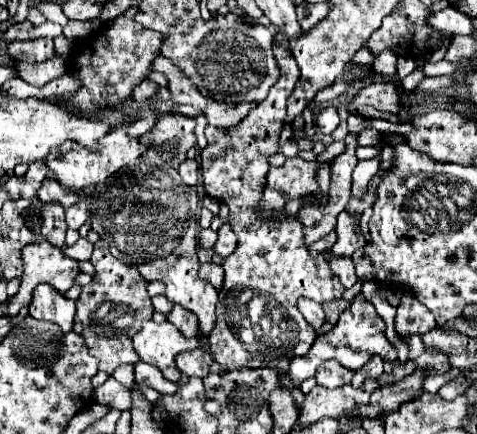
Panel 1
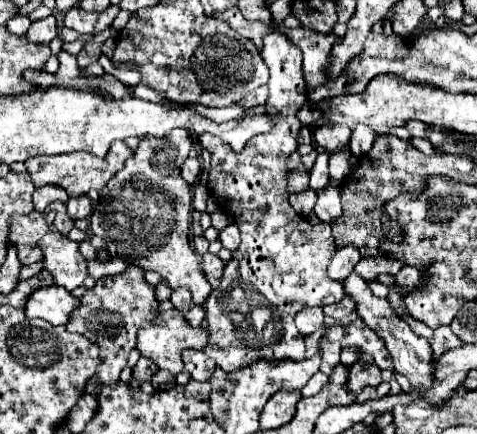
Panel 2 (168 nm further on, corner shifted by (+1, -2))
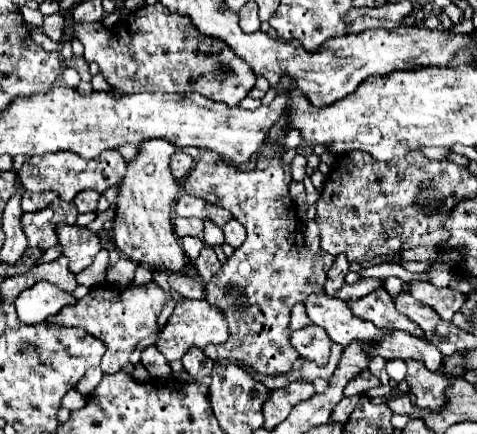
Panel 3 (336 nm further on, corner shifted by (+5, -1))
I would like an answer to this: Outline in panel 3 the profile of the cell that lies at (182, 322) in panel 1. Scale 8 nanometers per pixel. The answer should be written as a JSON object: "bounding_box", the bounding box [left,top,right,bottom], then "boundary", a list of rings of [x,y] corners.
{"bounding_box":[168,274,204,300],"boundary":[[[184,274],[180,276],[170,276],[168,278],[170,286],[174,292],[178,292],[182,298],[188,298],[188,300],[200,300],[204,296],[204,286],[194,280],[194,278],[188,278]]]}

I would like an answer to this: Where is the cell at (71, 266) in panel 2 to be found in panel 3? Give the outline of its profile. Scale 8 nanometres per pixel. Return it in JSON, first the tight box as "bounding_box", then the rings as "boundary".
{"bounding_box":[56,224,100,274],"boundary":[[[58,224],[56,236],[62,248],[62,254],[70,260],[72,274],[78,274],[86,266],[90,266],[94,256],[100,252],[100,238],[96,234],[88,234],[88,230],[80,226]]]}

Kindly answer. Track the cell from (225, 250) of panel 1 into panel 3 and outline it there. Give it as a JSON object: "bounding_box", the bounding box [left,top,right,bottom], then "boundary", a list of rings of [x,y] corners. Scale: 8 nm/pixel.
{"bounding_box":[224,220,246,248],"boundary":[[[230,220],[228,224],[224,224],[224,238],[226,238],[226,244],[230,244],[232,248],[238,248],[244,238],[246,238],[246,232],[244,232],[244,226],[240,226],[238,220]]]}

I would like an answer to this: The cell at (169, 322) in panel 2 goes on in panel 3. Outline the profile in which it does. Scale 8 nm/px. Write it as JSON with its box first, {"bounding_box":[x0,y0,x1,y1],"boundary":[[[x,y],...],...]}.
{"bounding_box":[154,300,228,362],"boundary":[[[182,300],[176,304],[170,320],[166,322],[164,330],[156,336],[154,346],[164,354],[168,362],[182,360],[188,348],[206,348],[208,344],[224,344],[228,338],[228,326],[224,324],[224,314],[216,308],[212,308],[206,300]]]}

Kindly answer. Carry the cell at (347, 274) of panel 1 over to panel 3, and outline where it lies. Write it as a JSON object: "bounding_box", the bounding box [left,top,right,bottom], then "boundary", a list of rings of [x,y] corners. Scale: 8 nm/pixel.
{"bounding_box":[406,360,452,408],"boundary":[[[406,360],[408,372],[406,382],[410,392],[416,396],[416,406],[420,408],[442,408],[444,404],[444,390],[452,384],[446,376],[432,372],[424,366],[422,360]]]}

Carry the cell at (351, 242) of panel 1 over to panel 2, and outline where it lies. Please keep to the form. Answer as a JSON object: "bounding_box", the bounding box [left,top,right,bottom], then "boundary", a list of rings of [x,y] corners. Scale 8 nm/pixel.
{"bounding_box":[328,245,360,281],"boundary":[[[348,245],[348,247],[338,249],[330,261],[328,277],[332,277],[334,281],[344,281],[344,277],[348,277],[348,273],[352,273],[352,269],[358,261],[360,261],[360,251],[356,247]]]}

